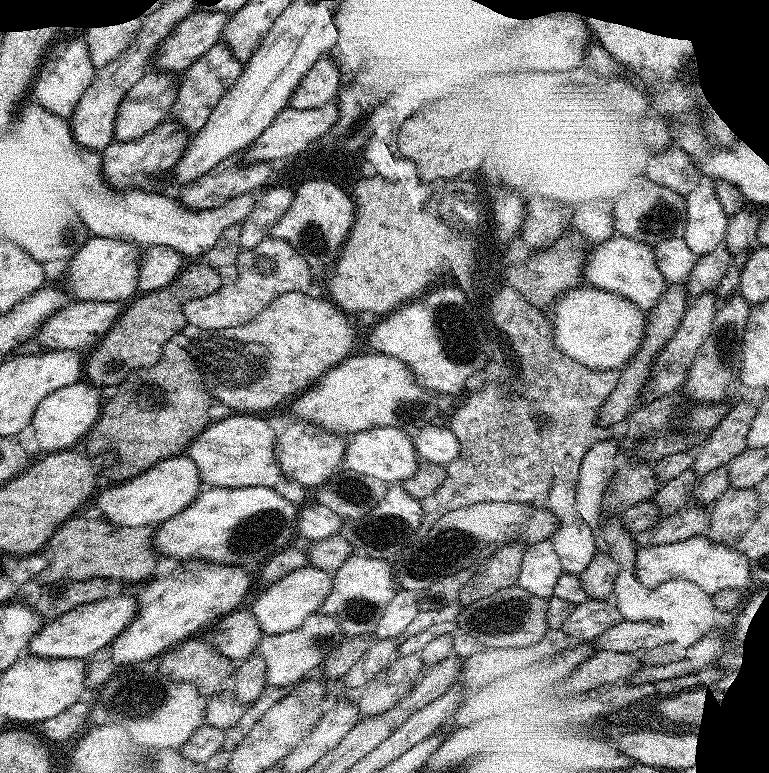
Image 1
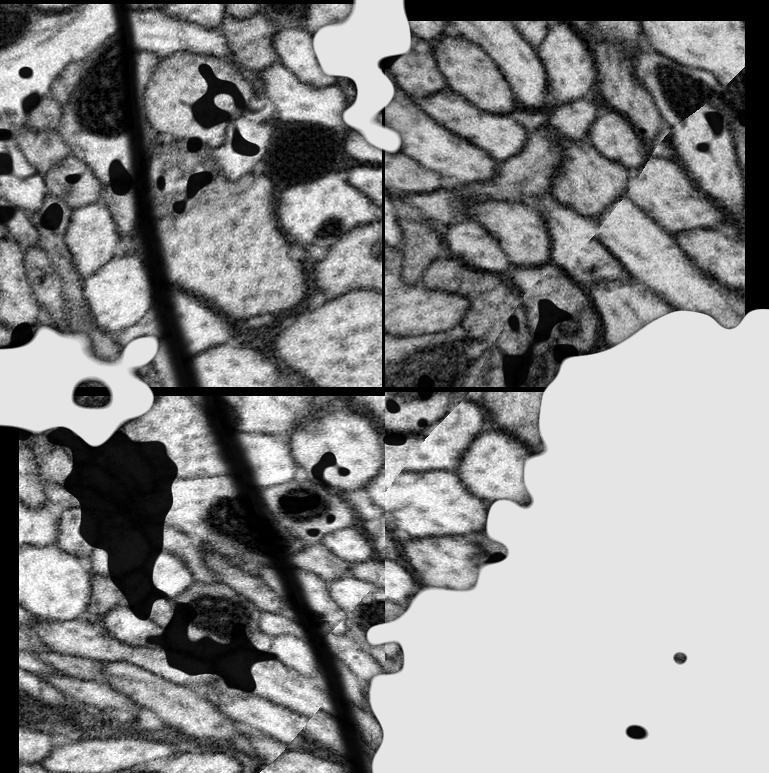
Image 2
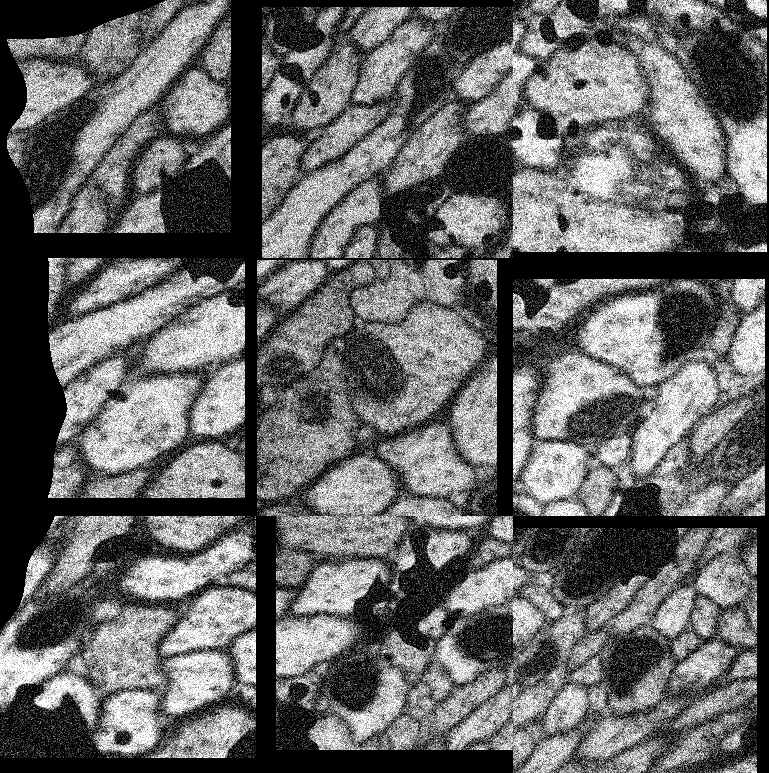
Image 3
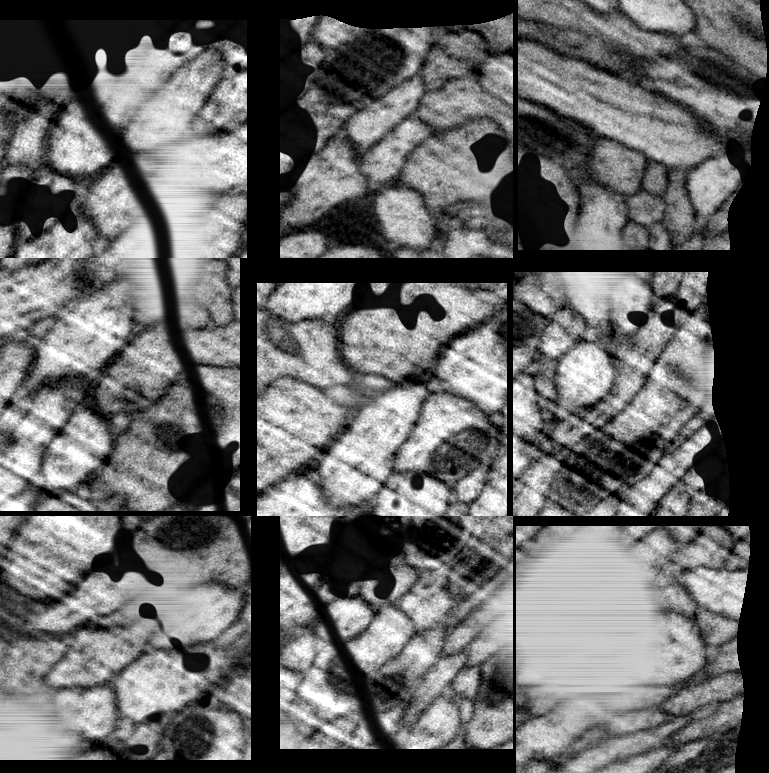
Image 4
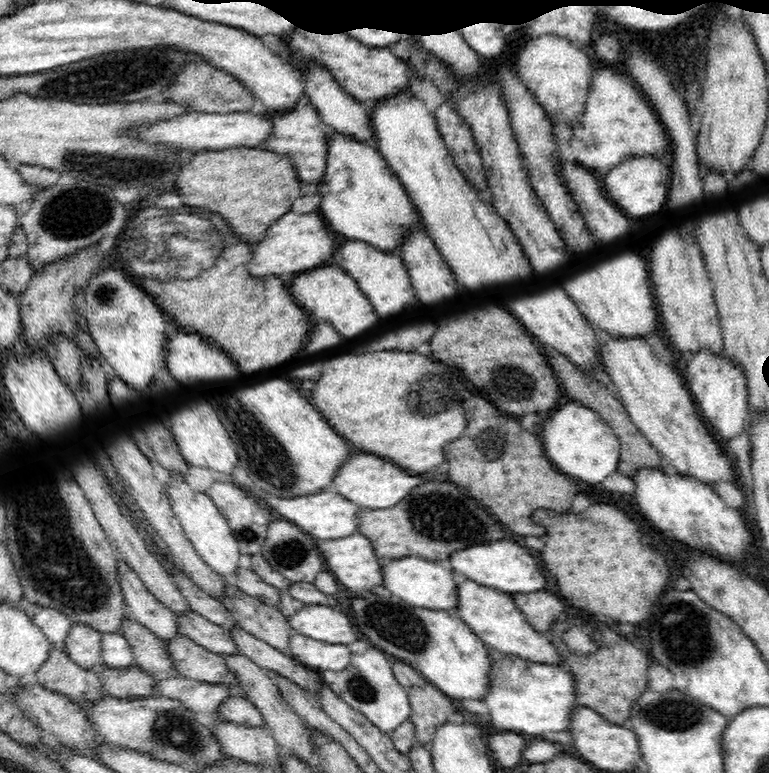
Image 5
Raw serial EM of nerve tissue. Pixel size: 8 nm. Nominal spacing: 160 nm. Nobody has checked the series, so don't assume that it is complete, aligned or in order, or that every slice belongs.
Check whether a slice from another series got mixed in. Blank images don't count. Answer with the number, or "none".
none

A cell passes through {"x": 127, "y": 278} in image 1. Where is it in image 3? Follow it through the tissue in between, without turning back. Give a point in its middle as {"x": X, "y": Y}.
{"x": 364, "y": 204}

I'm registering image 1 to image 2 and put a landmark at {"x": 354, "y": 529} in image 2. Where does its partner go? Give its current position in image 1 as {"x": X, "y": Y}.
{"x": 320, "y": 515}

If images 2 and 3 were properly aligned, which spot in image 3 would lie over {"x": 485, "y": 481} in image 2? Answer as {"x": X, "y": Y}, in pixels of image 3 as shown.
{"x": 338, "y": 506}

